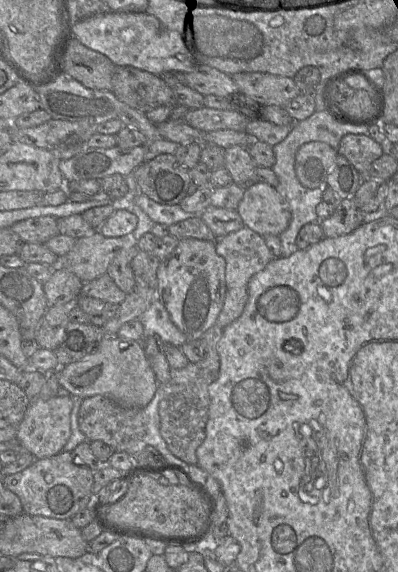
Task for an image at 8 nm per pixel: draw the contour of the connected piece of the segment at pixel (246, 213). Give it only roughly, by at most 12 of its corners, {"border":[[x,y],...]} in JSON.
{"border":[[251,183],[236,209],[245,227],[279,236],[292,219],[288,201]]}

